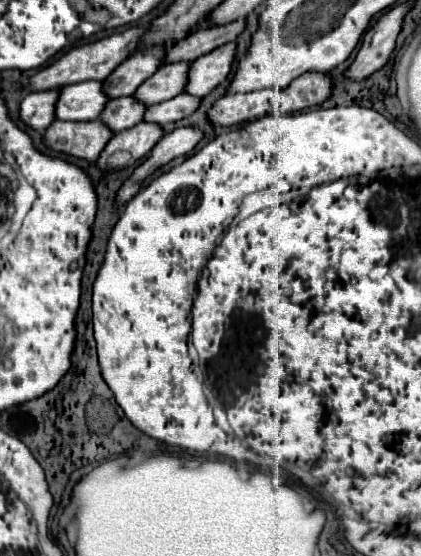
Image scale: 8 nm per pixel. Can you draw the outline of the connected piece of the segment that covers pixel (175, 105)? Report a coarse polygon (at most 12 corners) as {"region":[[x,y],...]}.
{"region":[[176,98],[148,106],[142,120],[166,126],[190,116],[200,98]]}

